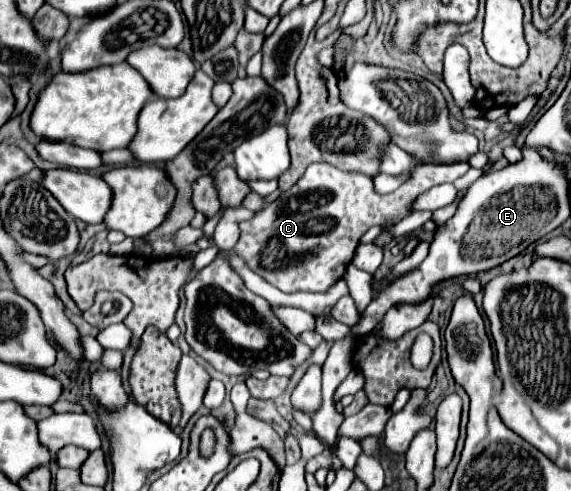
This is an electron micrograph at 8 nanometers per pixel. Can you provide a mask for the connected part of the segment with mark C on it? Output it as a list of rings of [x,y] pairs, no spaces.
[[[326,163],[308,165],[302,179],[276,201],[240,225],[242,235],[234,247],[252,271],[284,293],[326,291],[344,277],[354,257],[358,239],[372,227],[388,221],[400,221],[410,213],[412,201],[426,189],[442,183],[454,183],[470,169],[468,163],[420,165],[404,185],[388,195],[374,191],[372,179],[360,173],[344,173]]]

